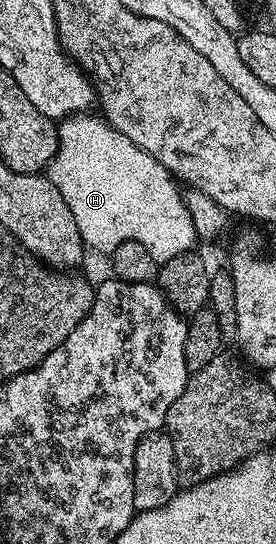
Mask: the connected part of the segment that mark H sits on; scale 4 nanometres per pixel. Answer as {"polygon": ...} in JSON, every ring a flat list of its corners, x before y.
{"polygon":[[72,115,58,122,59,146,49,166,51,182,57,191,61,191,61,199,69,203,69,211,73,211,73,219,77,219,77,231,81,231,84,246,109,255,121,243,136,241,160,263,192,252,197,244,195,228,181,189,179,193,176,178,165,166,157,163,153,155,137,147,133,139,121,135,121,131,107,124,102,116,91,116]]}

